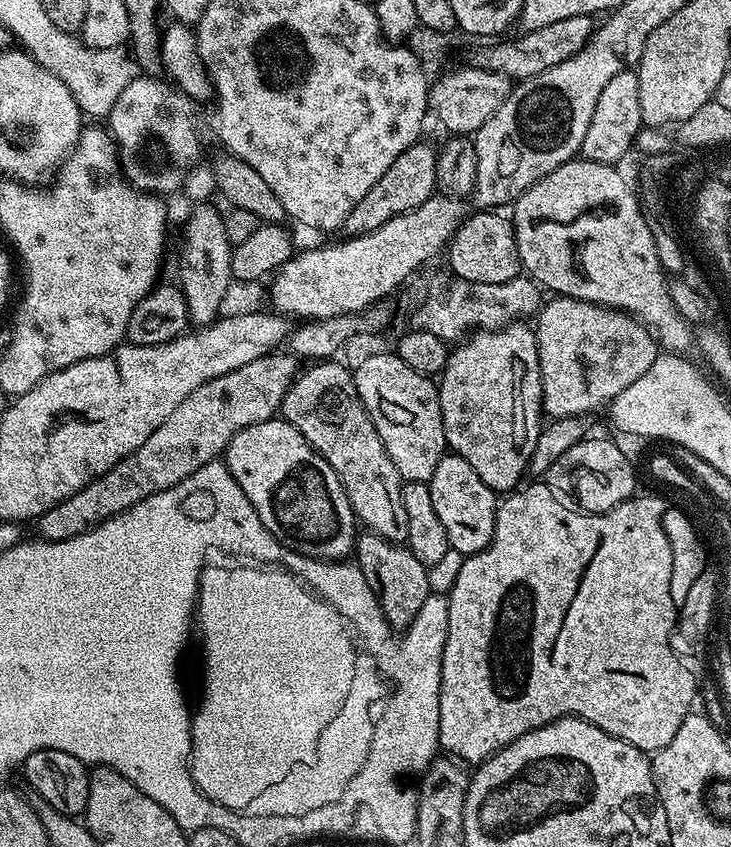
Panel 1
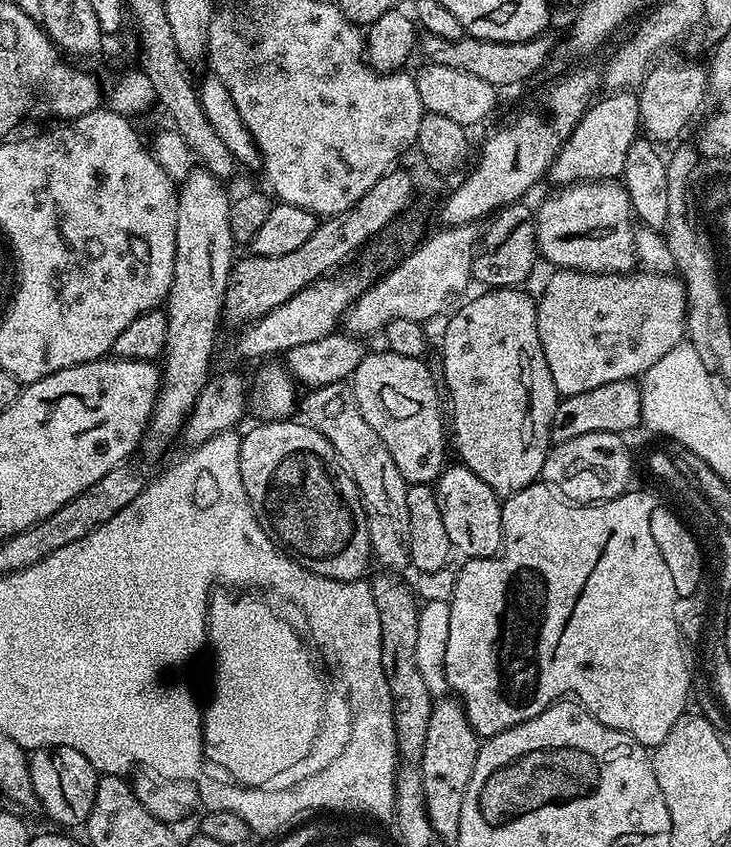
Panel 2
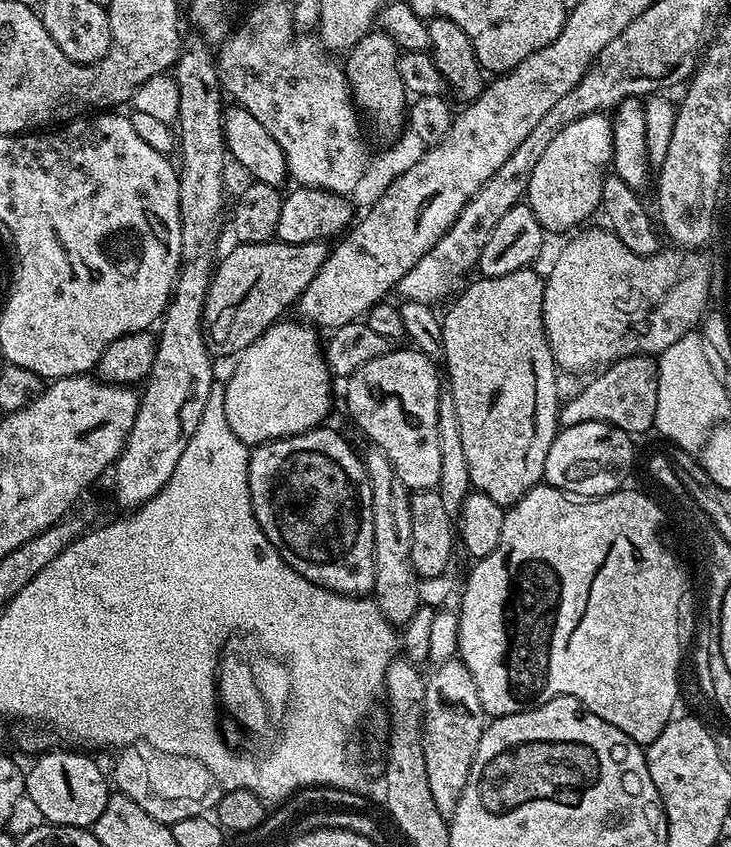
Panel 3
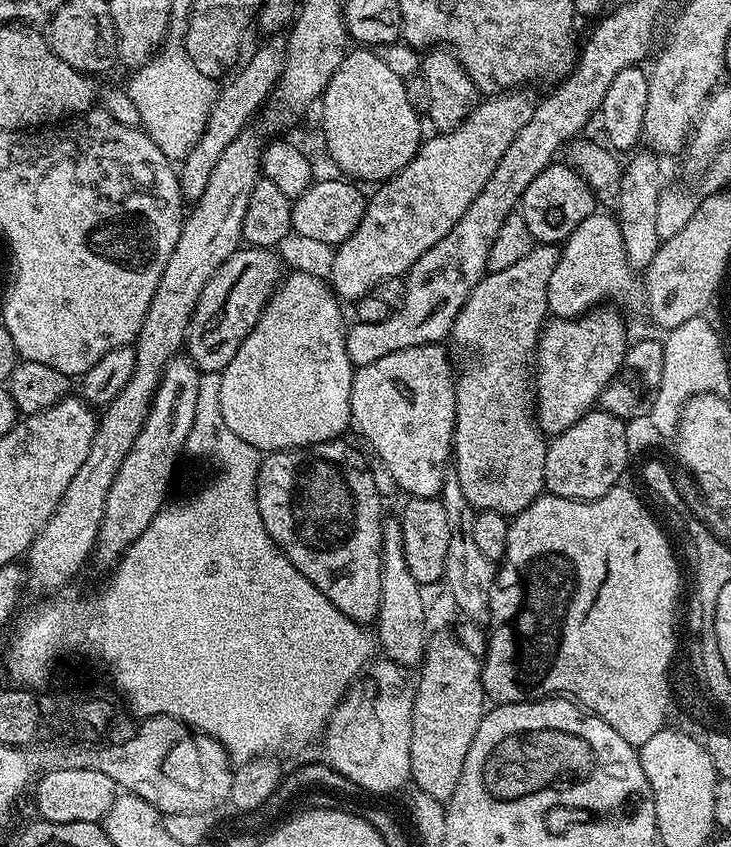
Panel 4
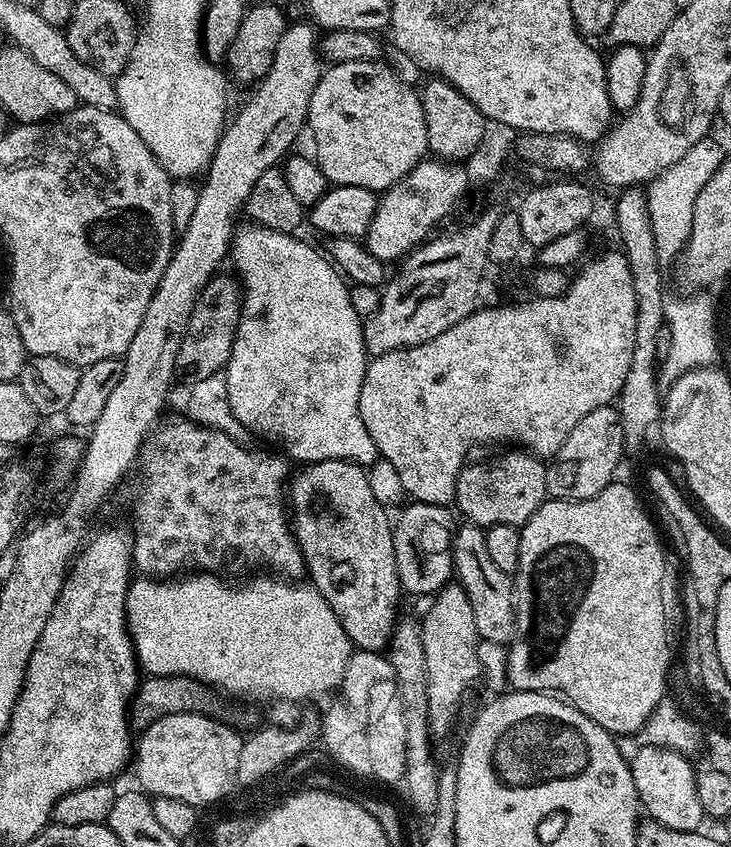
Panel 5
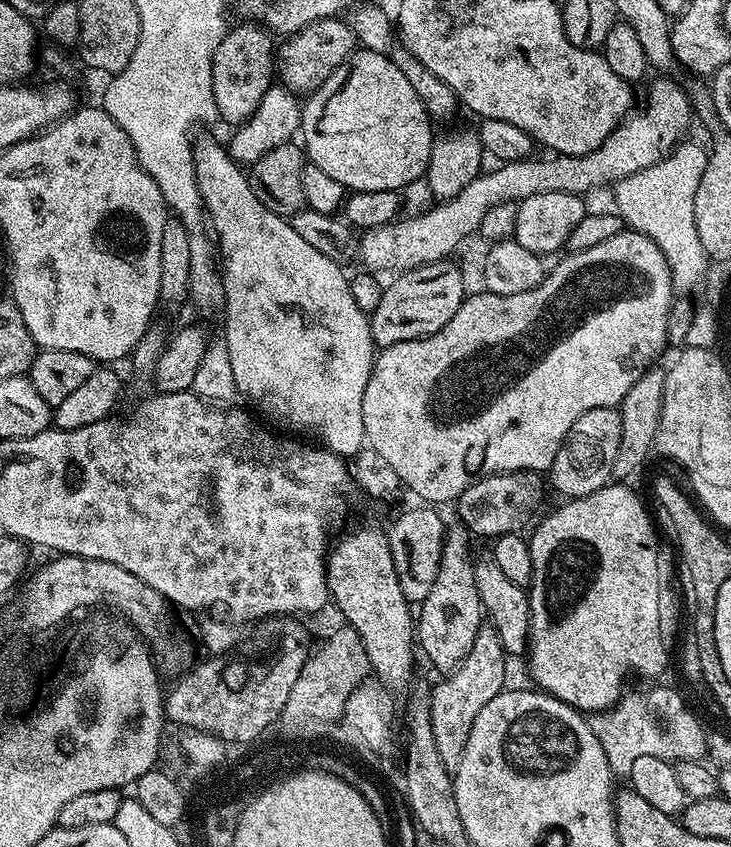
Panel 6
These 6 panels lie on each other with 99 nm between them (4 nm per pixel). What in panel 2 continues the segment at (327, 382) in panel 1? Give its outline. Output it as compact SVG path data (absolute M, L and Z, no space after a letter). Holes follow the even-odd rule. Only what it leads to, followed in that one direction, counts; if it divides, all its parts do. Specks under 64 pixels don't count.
M347 383L327 384L311 389L307 395L305 400L303 397L299 401L299 415L303 423L318 430L318 434L322 434L322 438L326 438L326 442L334 446L336 459L348 471L354 486L358 486L375 563L380 563L381 569L393 574L403 573L403 568L407 569L412 563L410 506L406 506L408 481L402 478L398 466L394 466L394 458L390 458L386 442L382 442L382 438L374 434L374 426L370 426L370 422L362 418L362 410L358 410L358 402Z

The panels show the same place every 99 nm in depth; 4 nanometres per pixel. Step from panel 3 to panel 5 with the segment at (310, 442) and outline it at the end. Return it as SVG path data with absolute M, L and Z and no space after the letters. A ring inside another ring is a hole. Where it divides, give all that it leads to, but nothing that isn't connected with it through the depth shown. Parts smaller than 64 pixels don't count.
M319 460L299 470L287 485L286 504L290 509L290 527L302 550L307 579L326 598L338 622L342 622L342 630L346 630L359 651L383 653L398 618L396 607L402 597L394 558L393 521L390 516L388 520L387 510L376 501L376 492L361 465L351 460Z

